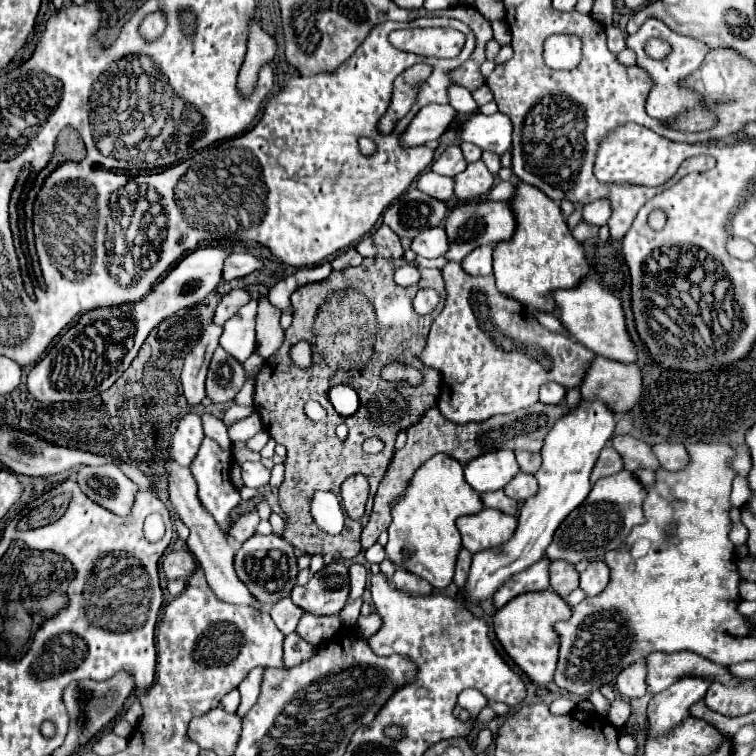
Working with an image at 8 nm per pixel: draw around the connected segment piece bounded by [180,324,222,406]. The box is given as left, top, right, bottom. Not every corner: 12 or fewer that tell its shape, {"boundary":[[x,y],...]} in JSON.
{"boundary":[[210,324],[182,366],[188,404],[206,396],[204,380],[222,326]]}

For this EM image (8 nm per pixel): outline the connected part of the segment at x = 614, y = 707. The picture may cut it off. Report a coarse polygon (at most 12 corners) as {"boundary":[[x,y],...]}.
{"boundary":[[617,698],[611,704],[608,720],[623,727],[630,714],[630,705]]}

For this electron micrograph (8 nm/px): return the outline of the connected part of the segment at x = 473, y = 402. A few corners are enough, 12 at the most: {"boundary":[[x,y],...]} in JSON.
{"boundary":[[442,268],[422,364],[448,422],[580,386],[596,356],[490,276]]}

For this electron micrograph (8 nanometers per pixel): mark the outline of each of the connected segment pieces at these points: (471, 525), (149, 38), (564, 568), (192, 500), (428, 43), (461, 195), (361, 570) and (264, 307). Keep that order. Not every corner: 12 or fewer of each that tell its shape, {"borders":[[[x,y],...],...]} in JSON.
{"borders":[[[482,508],[458,518],[472,554],[512,538],[516,516]],[[163,12],[149,14],[140,24],[140,36],[154,42],[166,30]],[[550,562],[550,586],[566,598],[580,574],[570,562]],[[170,464],[168,494],[186,546],[220,600],[262,608],[234,572],[234,548],[202,510],[188,468]],[[452,28],[396,30],[398,50],[455,58],[464,36]],[[482,160],[454,176],[458,200],[484,198],[494,184]],[[362,564],[350,566],[350,600],[364,594],[368,572]],[[258,300],[256,351],[268,360],[284,342],[282,310]]]}

